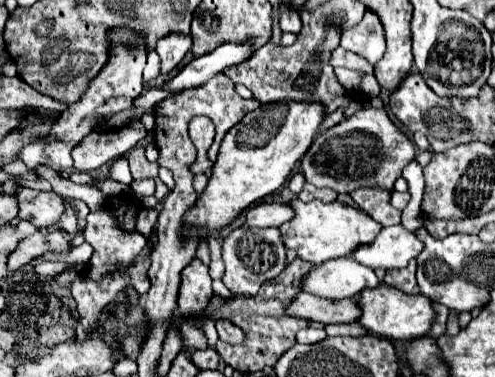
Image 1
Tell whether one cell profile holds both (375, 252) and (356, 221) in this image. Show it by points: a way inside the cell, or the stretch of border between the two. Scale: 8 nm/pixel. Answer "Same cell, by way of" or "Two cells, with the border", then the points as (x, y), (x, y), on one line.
Two cells, with the border (349, 256), (352, 251), (356, 250), (356, 247), (373, 243), (383, 227)

